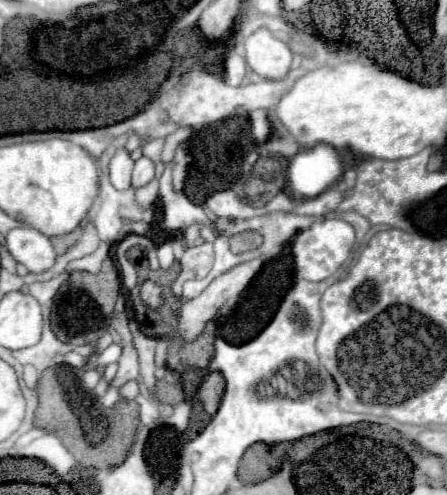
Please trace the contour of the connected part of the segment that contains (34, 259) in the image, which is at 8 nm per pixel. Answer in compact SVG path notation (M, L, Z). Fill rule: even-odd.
M17 227L7 233L7 249L11 257L25 265L31 273L45 273L55 265L55 249L47 235L31 227Z

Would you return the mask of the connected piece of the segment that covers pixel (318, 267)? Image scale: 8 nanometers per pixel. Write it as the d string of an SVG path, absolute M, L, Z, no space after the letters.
M323 219L313 223L309 229L299 231L293 241L293 259L297 277L307 281L323 281L331 277L349 257L355 243L355 231L347 221L341 219Z

